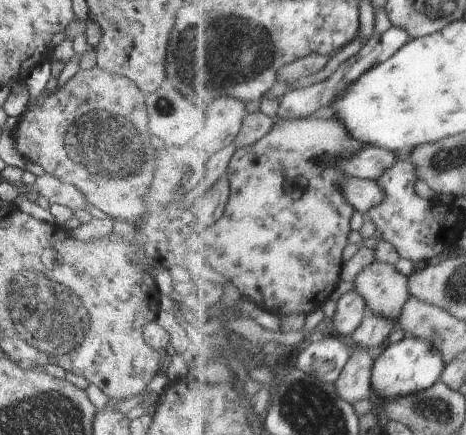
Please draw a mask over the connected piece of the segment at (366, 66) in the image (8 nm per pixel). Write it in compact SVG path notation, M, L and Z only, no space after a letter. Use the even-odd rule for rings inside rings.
M391 26L382 34L373 34L357 53L341 63L336 71L325 80L311 86L288 91L281 97L281 104L275 118L302 119L310 117L314 111L330 107L339 97L342 97L351 85L354 85L369 69L388 61L395 53L398 53L411 39L410 32L402 28ZM288 113L288 117L282 117Z

